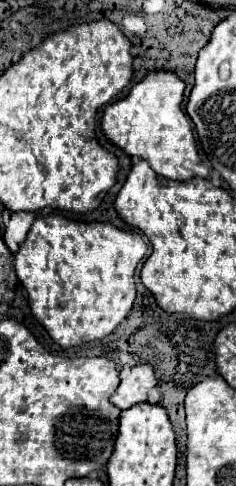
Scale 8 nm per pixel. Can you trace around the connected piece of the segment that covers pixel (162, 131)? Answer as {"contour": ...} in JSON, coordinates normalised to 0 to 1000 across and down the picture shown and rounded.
{"contour":[[[636,148],[602,169],[568,173],[534,202],[466,214],[432,235],[432,267],[466,292],[551,321],[593,321],[720,370],[822,366],[822,342],[847,333],[831,288],[797,239],[771,230],[780,169],[737,148]]]}

